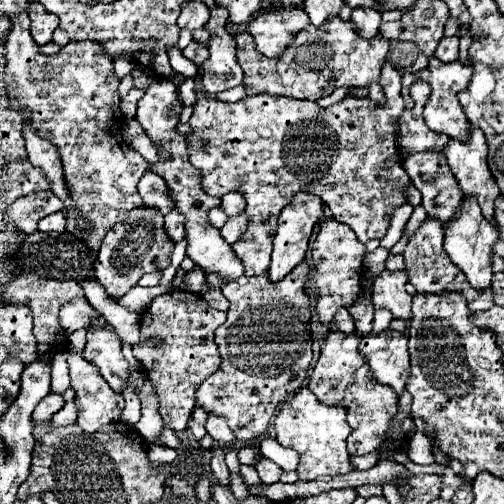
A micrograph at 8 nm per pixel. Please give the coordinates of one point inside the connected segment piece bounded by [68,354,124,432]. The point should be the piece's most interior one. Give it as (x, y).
(99, 404)

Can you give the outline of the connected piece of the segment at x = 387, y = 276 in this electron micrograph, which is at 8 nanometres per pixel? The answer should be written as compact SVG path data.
M384 270L382 274L378 274L372 286L374 308L386 308L394 314L394 318L404 318L406 322L410 322L412 296L406 292L406 284L408 284L406 270L398 270L398 272Z

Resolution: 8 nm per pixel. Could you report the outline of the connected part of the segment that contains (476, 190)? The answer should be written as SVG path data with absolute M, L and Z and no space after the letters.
M470 126L470 134L466 140L448 140L448 148L444 148L444 156L448 158L448 164L462 188L464 194L472 194L478 198L478 204L482 208L482 216L490 222L494 218L494 200L498 198L500 190L496 186L496 180L492 180L492 174L488 170L488 164L486 164L486 156L488 156L488 144L484 140L484 134L480 132L480 128L476 126Z

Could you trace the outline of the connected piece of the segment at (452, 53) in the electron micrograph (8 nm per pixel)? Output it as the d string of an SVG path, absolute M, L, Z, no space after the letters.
M452 36L452 38L444 38L438 48L436 48L436 54L434 54L438 60L442 62L454 62L458 58L458 36Z

